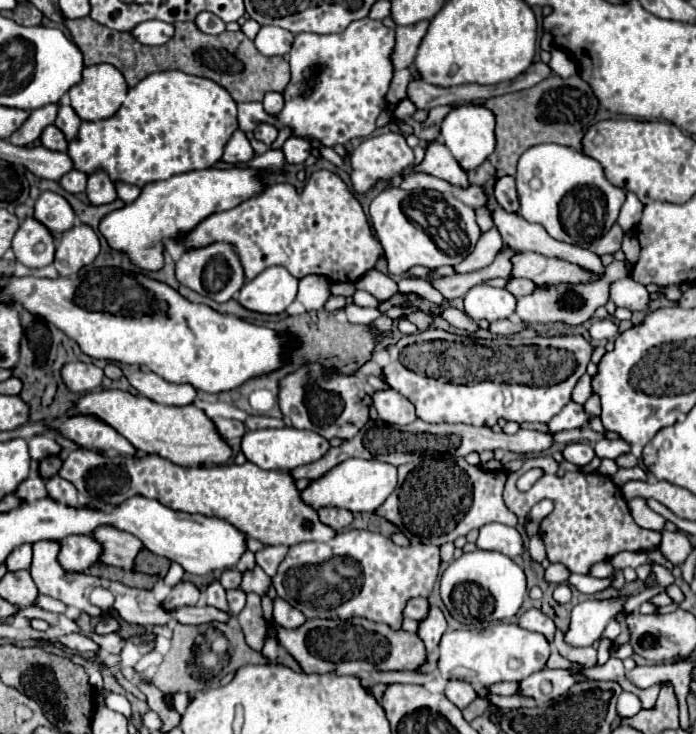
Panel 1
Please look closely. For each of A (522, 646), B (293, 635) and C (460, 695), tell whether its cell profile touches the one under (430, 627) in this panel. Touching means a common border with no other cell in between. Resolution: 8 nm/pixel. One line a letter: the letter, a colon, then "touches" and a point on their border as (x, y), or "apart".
A: touches (439, 641)
B: touches (423, 643)
C: apart

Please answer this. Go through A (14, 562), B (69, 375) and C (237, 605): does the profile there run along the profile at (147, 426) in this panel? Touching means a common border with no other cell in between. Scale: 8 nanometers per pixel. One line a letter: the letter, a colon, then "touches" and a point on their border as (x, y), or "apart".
A: apart
B: touches (90, 391)
C: apart

